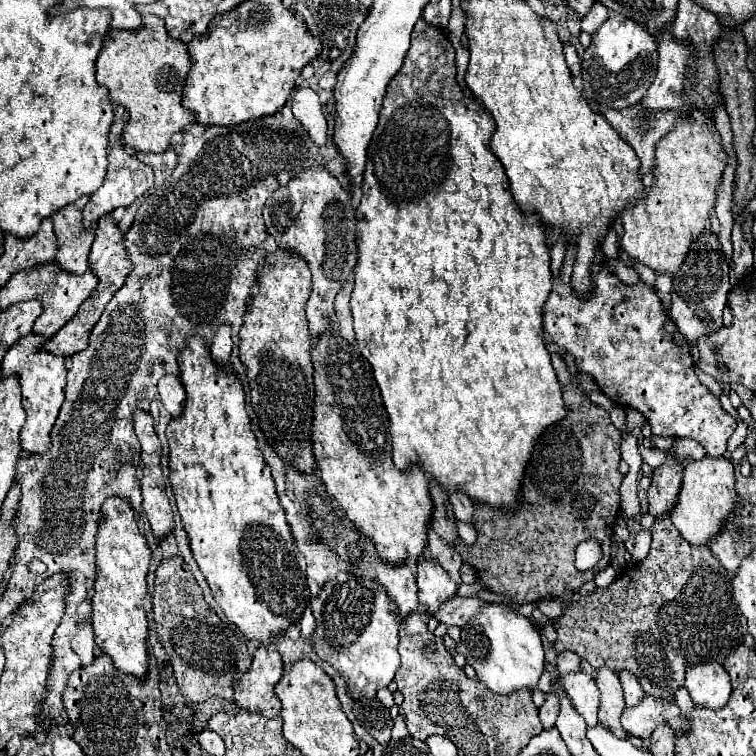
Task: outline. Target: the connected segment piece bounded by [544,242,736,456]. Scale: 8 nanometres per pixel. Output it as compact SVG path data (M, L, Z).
M570 242L560 278L553 281L550 298L544 306L544 330L564 352L574 356L578 370L590 374L612 402L640 410L652 426L654 436L694 438L710 456L724 454L736 420L722 410L718 398L698 380L690 346L662 306L656 288L644 282L626 286L604 262L598 250L590 268L596 290L590 300L578 300L572 296L570 284L574 264L574 246Z

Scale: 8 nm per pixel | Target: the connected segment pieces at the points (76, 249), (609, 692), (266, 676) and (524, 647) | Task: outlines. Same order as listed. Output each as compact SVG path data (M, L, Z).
M82 196L74 204L60 208L54 216L54 230L58 236L58 254L54 262L68 272L82 274L88 270L90 246L94 242L94 234L88 232L82 224L82 208L88 202L88 196Z
M600 668L598 674L596 674L596 682L598 682L598 688L600 688L598 720L616 738L626 738L628 734L620 726L620 716L622 716L624 706L626 706L620 678L614 672L610 672L610 668Z
M260 646L252 656L248 672L236 676L234 698L236 704L246 712L274 718L280 714L280 704L274 694L274 686L284 674L282 658L276 650Z
M488 604L482 612L478 612L478 616L470 618L466 626L462 626L462 638L460 638L460 644L456 648L464 658L466 658L466 664L470 664L478 678L496 694L512 694L516 690L522 690L522 688L534 688L538 678L542 676L544 672L544 646L542 646L542 638L538 634L538 630L534 628L534 624L526 618L526 616L520 616L516 614L512 608L504 608L500 604Z

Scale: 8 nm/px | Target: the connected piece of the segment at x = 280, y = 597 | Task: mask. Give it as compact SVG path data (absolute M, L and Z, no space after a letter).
M198 336L182 350L178 364L182 370L180 380L186 388L186 404L182 416L174 418L166 428L170 444L170 484L176 506L188 532L194 560L226 618L236 624L248 640L268 642L296 624L310 602L306 574L296 558L294 536L276 496L270 466L264 462L256 436L250 430L250 418L244 408L244 388L234 372L218 372L214 360L210 360L210 350Z

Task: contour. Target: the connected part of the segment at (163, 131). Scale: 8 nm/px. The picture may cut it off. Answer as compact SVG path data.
M144 16L142 30L110 30L102 52L96 60L96 80L100 86L108 86L112 104L120 104L130 112L130 122L124 126L124 144L136 152L166 152L170 148L170 136L184 132L184 128L196 122L194 112L182 106L182 94L186 76L190 70L190 56L182 40L170 38L164 26L164 20L158 16Z

